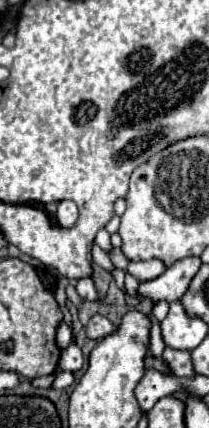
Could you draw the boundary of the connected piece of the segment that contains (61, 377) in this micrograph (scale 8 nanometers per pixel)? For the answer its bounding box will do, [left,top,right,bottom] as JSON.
[51,372,73,388]

